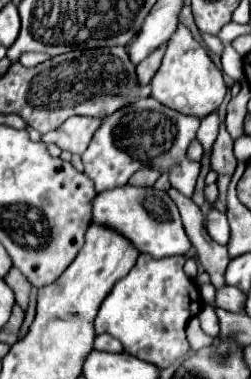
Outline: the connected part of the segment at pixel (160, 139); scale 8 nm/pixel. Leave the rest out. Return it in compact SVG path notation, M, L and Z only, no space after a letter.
M155 98L137 100L133 102L133 106L127 106L125 110L119 110L117 114L111 114L103 120L101 128L93 136L93 142L81 156L85 174L95 182L97 192L113 190L127 184L131 174L139 170L139 160L143 160L143 156L159 156L157 160L165 160L169 164L165 166L165 170L169 170L171 186L191 198L201 164L189 162L185 158L185 150L195 138L199 122L201 120L197 118L189 118L185 114L169 110L167 106L161 106Z

